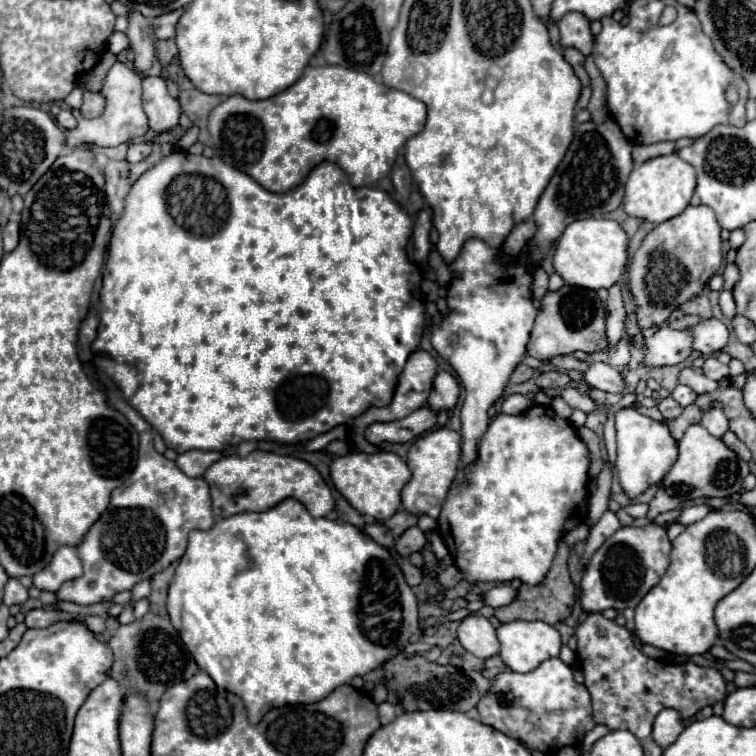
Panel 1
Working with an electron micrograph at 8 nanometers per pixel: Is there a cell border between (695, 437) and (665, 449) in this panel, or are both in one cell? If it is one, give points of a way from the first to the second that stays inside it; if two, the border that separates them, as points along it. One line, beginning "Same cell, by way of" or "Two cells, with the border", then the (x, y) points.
Two cells, with the border (660, 484), (678, 458), (677, 442)

